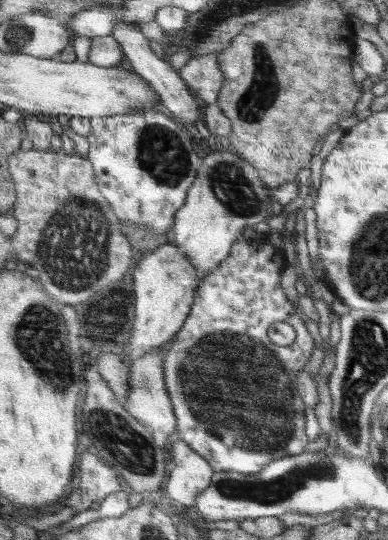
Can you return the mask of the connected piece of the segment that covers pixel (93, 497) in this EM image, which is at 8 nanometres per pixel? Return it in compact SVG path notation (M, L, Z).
M83 454L79 458L81 482L77 490L65 499L60 507L71 507L75 514L91 508L93 502L103 502L111 493L121 490L118 475L111 465L93 454Z

